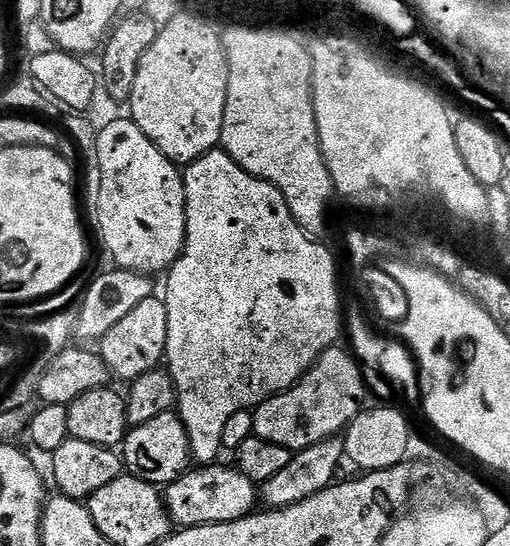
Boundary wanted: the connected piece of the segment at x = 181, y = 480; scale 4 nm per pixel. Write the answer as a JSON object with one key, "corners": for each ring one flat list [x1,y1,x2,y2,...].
{"corners":[[200,466,195,469,197,472,189,470,163,489,164,506,173,525,193,528,203,524,234,522,253,511,258,502,257,485,235,466,220,467]]}

